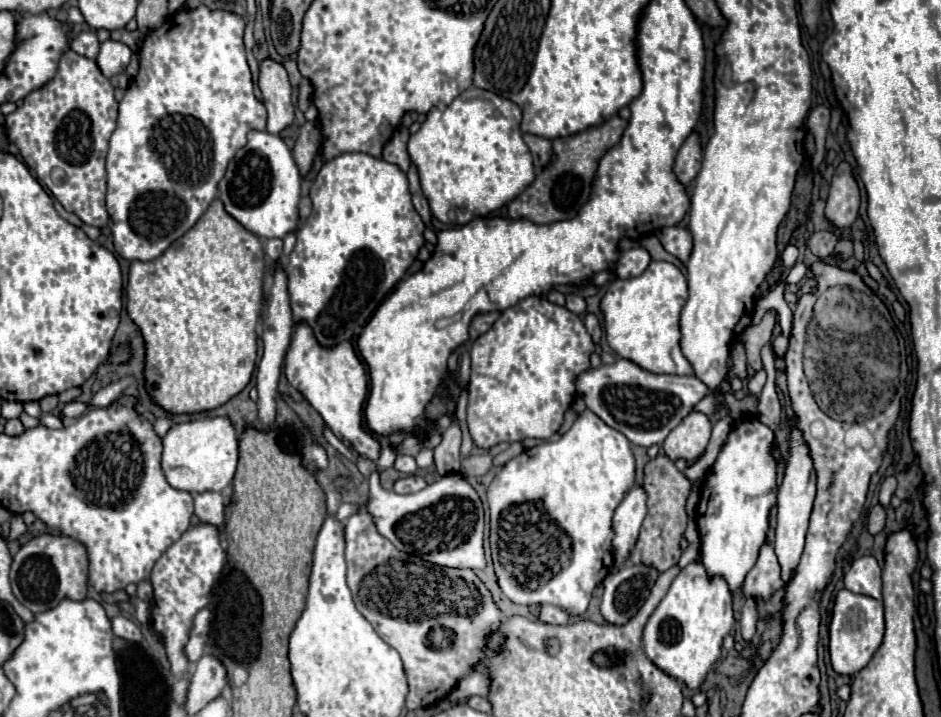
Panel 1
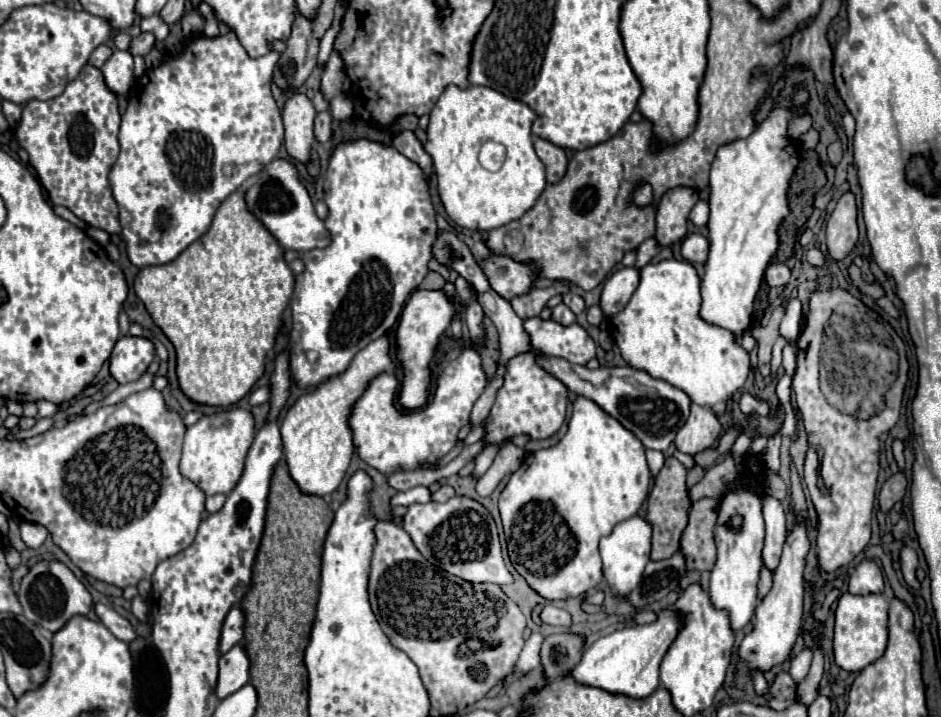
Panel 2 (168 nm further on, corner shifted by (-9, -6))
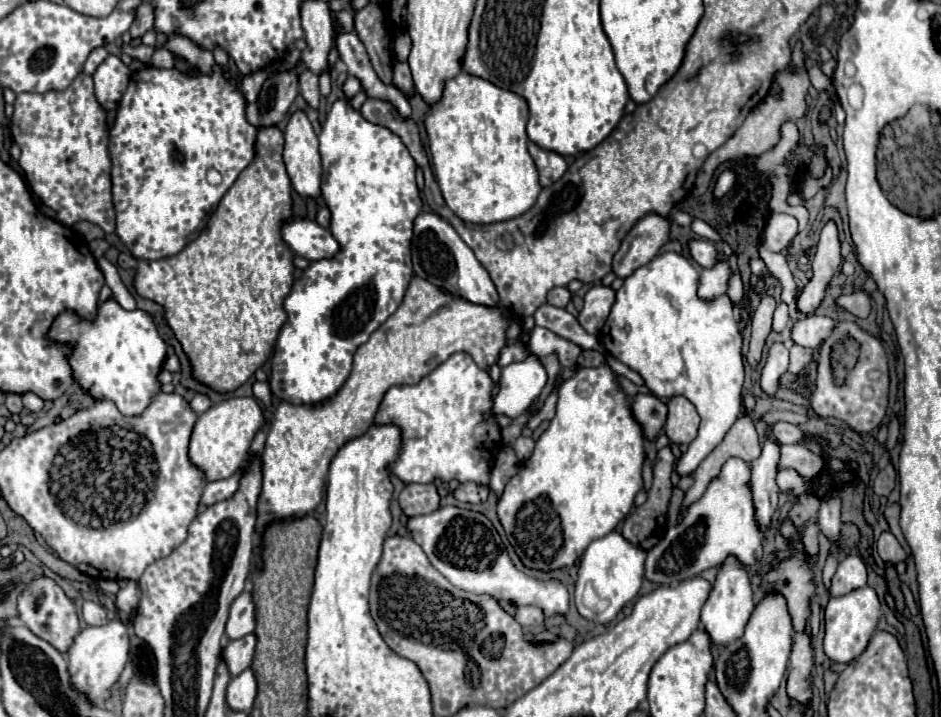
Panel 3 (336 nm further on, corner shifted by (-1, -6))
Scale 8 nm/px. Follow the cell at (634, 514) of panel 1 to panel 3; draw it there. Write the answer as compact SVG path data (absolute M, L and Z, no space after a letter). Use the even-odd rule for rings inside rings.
M619 531L589 543L583 559L579 561L579 579L575 585L575 603L579 613L595 623L609 623L615 615L639 593L643 581L645 551L629 543Z

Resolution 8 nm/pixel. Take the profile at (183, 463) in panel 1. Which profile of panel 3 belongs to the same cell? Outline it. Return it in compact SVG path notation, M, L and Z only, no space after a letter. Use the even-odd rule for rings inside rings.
M233 397L219 405L213 405L203 415L199 415L193 427L189 443L189 461L203 471L207 481L229 479L247 459L251 441L263 423L265 423L263 409L251 397L239 397L239 399Z

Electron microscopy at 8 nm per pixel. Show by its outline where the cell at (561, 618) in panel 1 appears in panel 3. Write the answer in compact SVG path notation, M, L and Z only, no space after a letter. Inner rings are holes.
M523 605L517 609L515 619L523 625L523 627L539 627L545 623L545 613L541 607L535 605Z

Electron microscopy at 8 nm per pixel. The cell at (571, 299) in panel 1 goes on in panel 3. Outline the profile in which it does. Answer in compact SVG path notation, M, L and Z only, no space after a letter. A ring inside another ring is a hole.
M555 287L547 295L547 303L555 307L567 307L569 301L571 301L571 293L565 287Z

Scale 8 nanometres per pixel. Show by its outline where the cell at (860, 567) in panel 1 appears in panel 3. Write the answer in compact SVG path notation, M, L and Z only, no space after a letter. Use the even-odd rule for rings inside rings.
M849 555L837 567L837 573L831 581L831 595L833 597L847 595L865 585L867 585L867 569L865 569L863 561L859 557Z

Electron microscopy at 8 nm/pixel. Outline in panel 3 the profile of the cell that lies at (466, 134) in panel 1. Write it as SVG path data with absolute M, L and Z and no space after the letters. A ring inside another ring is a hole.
M461 71L457 77L445 81L441 101L429 107L425 117L425 129L429 139L431 163L435 169L435 179L443 193L447 207L463 221L475 225L487 225L497 221L507 221L523 215L535 203L541 185L537 177L535 163L527 151L525 125L529 119L529 107L523 97L503 91L485 79L467 75Z

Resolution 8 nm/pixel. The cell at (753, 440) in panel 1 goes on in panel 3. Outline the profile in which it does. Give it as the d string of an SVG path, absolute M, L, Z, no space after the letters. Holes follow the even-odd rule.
M729 555L721 563L717 577L711 585L709 599L705 601L703 611L701 611L701 625L711 635L711 641L715 645L727 645L727 643L735 641L739 635L743 635L743 627L745 627L753 609L755 609L755 601L753 601L753 589L751 589L747 569L737 557Z

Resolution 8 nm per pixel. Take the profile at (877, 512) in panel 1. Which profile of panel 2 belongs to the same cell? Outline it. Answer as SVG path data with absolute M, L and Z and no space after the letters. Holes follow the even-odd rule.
M897 471L895 475L891 475L883 487L881 487L881 493L879 493L879 505L883 511L889 511L895 501L901 501L903 495L905 495L905 489L907 489L907 479L901 471Z

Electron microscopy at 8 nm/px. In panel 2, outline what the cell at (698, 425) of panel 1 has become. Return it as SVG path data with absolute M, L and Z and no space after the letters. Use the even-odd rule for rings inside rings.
M693 403L689 419L685 421L685 425L679 429L675 437L675 447L683 453L695 455L707 449L717 439L719 431L721 431L721 423L713 415L713 411Z

